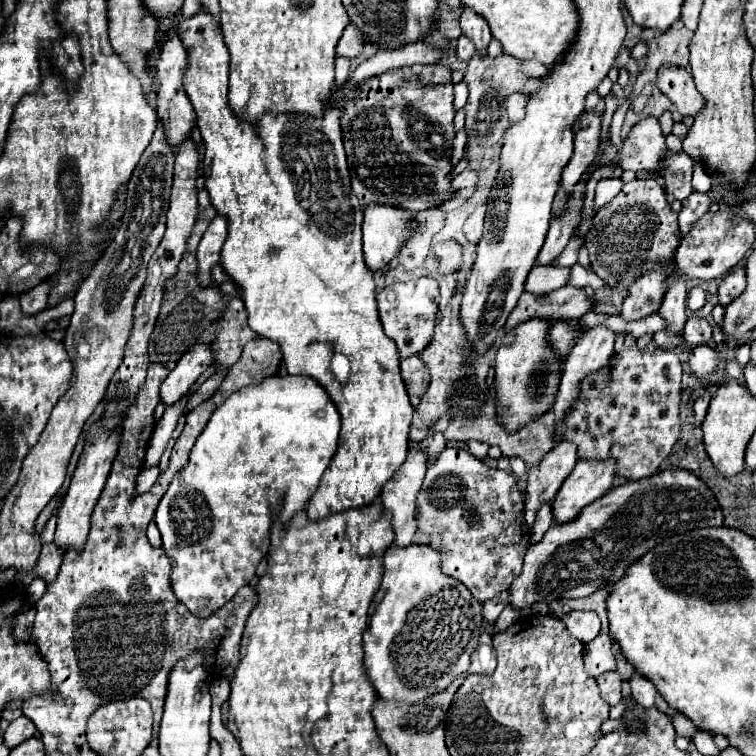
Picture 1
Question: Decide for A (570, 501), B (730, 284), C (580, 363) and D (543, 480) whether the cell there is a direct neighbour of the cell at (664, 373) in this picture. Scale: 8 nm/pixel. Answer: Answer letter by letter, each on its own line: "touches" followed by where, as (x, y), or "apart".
A: touches (602, 460)
B: apart
C: touches (579, 389)
D: touches (574, 445)

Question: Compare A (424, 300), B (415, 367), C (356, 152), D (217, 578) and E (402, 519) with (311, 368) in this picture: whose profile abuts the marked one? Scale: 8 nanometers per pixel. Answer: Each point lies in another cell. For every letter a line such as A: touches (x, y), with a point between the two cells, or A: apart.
A: touches (383, 327)
B: touches (404, 383)
C: touches (345, 153)
D: touches (339, 427)
E: touches (395, 471)

